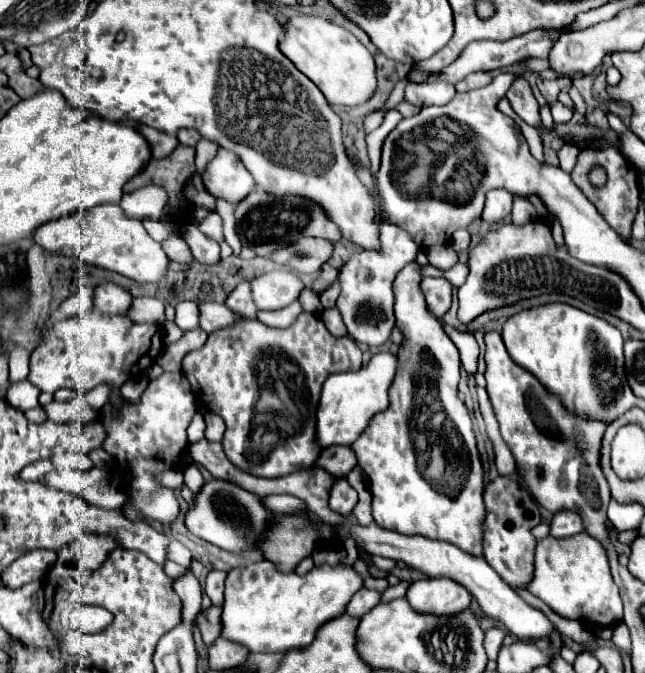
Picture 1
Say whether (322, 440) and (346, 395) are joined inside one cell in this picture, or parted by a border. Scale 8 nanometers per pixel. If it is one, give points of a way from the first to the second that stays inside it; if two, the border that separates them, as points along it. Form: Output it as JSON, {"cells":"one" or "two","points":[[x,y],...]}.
{"cells":"one","points":[[322,423],[336,416]]}

